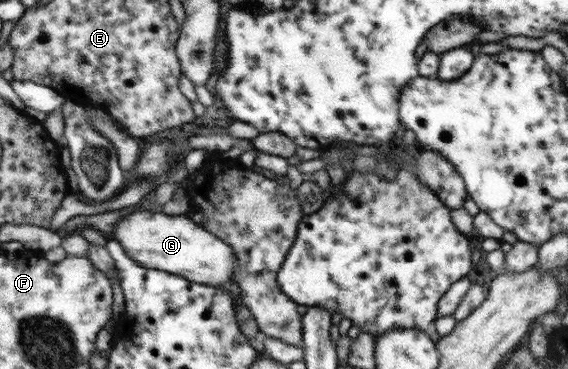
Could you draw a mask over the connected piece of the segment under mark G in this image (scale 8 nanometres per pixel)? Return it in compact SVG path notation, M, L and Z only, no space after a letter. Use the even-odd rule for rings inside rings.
M137 208L115 224L113 233L113 239L142 267L172 272L192 283L220 288L234 279L235 267L239 265L235 250L228 242L224 243L214 232L196 225L184 214L170 217L150 209Z

